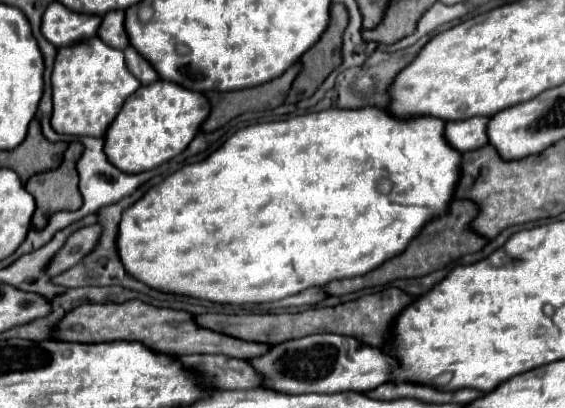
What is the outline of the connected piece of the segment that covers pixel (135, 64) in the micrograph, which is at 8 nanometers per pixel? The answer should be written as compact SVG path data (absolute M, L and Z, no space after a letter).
M127 47L123 53L125 53L125 61L127 61L129 71L131 71L143 85L155 83L155 81L159 79L159 75L157 75L157 71L153 69L153 65L151 65L143 55L139 55L133 47Z

